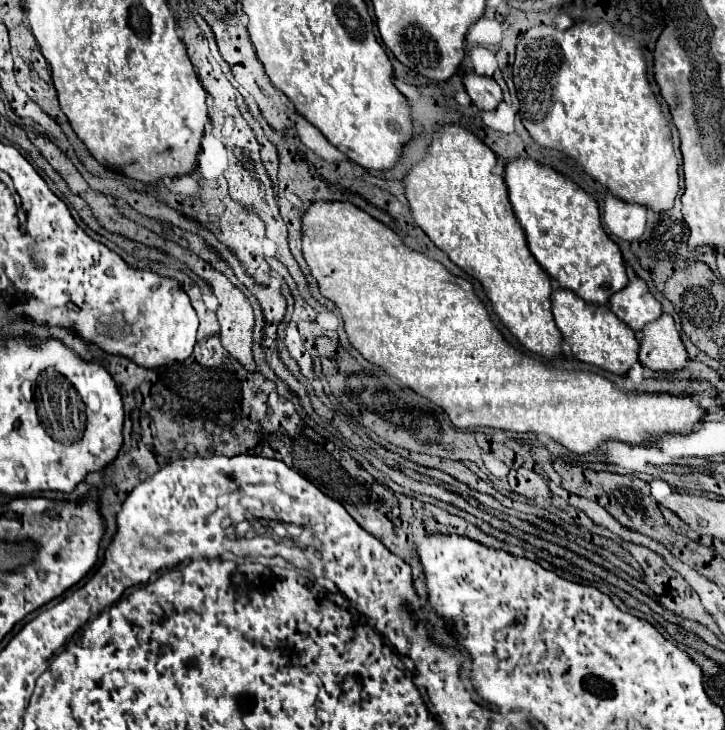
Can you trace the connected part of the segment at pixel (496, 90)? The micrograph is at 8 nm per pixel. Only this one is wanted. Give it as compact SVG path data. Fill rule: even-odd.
M470 73L464 77L464 87L466 87L472 103L480 111L494 111L496 105L502 101L500 85L492 77Z

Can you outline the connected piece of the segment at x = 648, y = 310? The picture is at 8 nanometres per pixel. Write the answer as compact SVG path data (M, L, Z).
M636 277L624 289L616 291L608 301L612 313L622 319L632 331L640 331L646 323L662 315L662 305L652 297L644 279Z

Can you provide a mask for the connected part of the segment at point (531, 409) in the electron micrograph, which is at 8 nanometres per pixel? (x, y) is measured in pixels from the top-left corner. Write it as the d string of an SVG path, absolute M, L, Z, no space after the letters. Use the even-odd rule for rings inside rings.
M318 201L316 205L312 205L304 217L302 217L302 251L304 251L304 259L310 265L312 277L316 279L316 283L320 285L320 291L324 297L328 297L330 301L336 303L336 307L342 311L344 317L344 325L346 325L346 333L350 343L362 353L362 357L382 369L388 371L388 375L396 377L398 381L402 381L406 387L410 387L414 393L426 397L428 401L432 401L434 405L442 407L446 411L446 415L450 417L450 421L458 427L458 429L474 429L474 427L494 427L494 429L504 429L504 431L514 431L514 433L542 433L548 435L552 439L556 439L558 443L562 443L566 449L570 449L572 453L592 453L596 451L600 445L608 443L608 441L620 441L620 443L628 443L628 445L652 445L656 443L658 437L662 435L690 435L696 433L702 423L704 417L708 415L706 409L702 409L698 405L698 401L688 395L674 395L674 393L628 393L624 389L618 389L612 381L608 381L606 377L598 375L598 373L590 373L590 371L566 371L566 369L556 369L550 365L544 365L542 361L526 355L524 351L516 349L514 345L510 345L504 335L498 331L498 327L492 323L484 301L476 295L474 285L468 279L462 277L454 277L452 273L446 271L446 267L418 251L412 251L410 247L406 247L402 243L402 239L384 223L376 221L374 217L370 217L366 211L350 205L350 203L340 203L340 201Z

